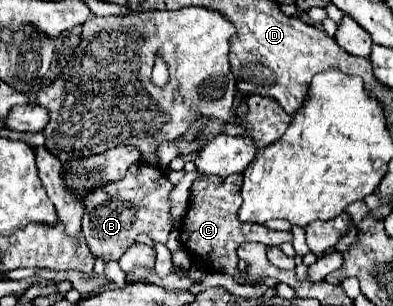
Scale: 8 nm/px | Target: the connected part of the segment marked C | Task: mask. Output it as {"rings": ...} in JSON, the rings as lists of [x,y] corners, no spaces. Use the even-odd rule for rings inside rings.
{"rings":[[[234,174],[230,178],[214,178],[204,176],[196,178],[190,188],[190,204],[188,212],[182,220],[180,240],[184,248],[200,262],[206,270],[222,270],[232,274],[236,280],[240,280],[238,270],[234,270],[234,264],[238,262],[236,248],[244,242],[262,242],[266,246],[278,246],[282,242],[292,242],[292,232],[278,232],[270,230],[266,226],[258,224],[242,224],[236,218],[238,206],[240,206],[240,190],[242,190],[242,174]]]}

